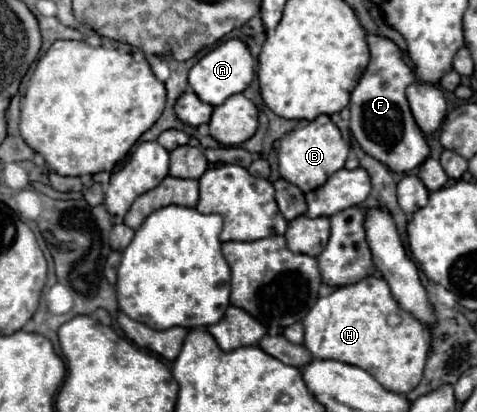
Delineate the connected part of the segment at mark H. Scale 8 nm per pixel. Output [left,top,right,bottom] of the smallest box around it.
[303,277,429,395]

